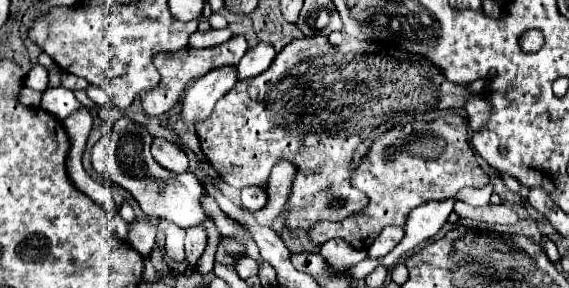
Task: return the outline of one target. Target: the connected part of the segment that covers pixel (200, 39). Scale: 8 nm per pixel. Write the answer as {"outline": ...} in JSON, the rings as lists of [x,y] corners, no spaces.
{"outline":[[[219,28],[219,30],[207,30],[207,32],[193,32],[193,36],[189,38],[189,46],[191,48],[211,48],[217,44],[223,44],[231,38],[231,30],[229,28]]]}

